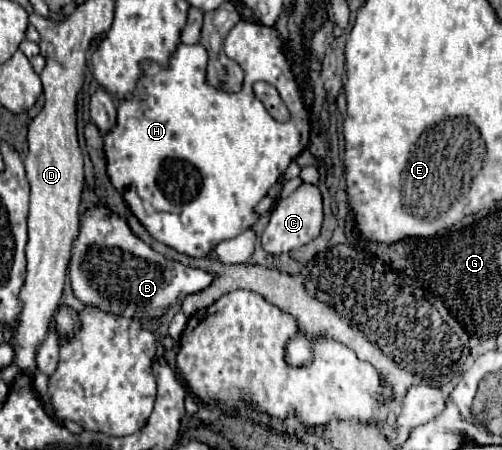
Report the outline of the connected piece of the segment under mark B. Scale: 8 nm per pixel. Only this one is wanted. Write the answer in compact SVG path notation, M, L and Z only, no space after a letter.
M101 205L85 211L81 217L81 229L73 243L69 273L73 293L81 303L143 321L159 319L179 295L185 297L189 293L203 291L213 281L213 277L203 269L185 267L155 253L131 233L123 219Z

